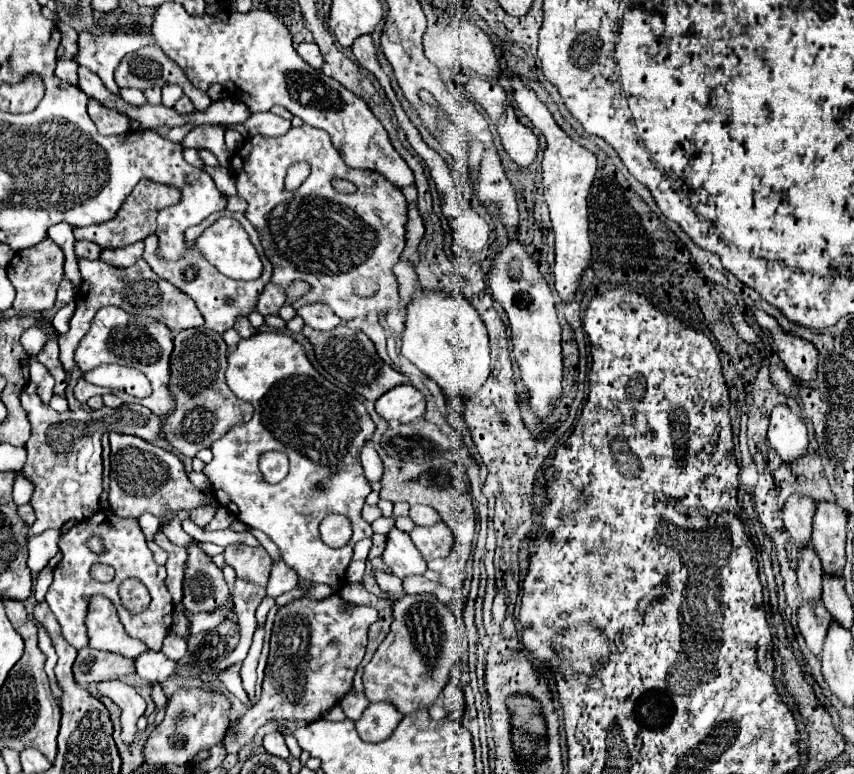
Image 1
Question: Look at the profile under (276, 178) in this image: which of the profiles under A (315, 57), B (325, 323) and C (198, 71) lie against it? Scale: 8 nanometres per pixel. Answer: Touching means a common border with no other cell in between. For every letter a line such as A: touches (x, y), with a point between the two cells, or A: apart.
A: apart
B: touches (321, 302)
C: touches (343, 158)

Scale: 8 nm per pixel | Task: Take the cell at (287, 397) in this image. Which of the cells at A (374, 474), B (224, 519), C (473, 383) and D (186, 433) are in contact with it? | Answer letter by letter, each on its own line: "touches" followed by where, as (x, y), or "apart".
A: touches (361, 462)
B: touches (229, 511)
C: apart
D: touches (239, 397)

